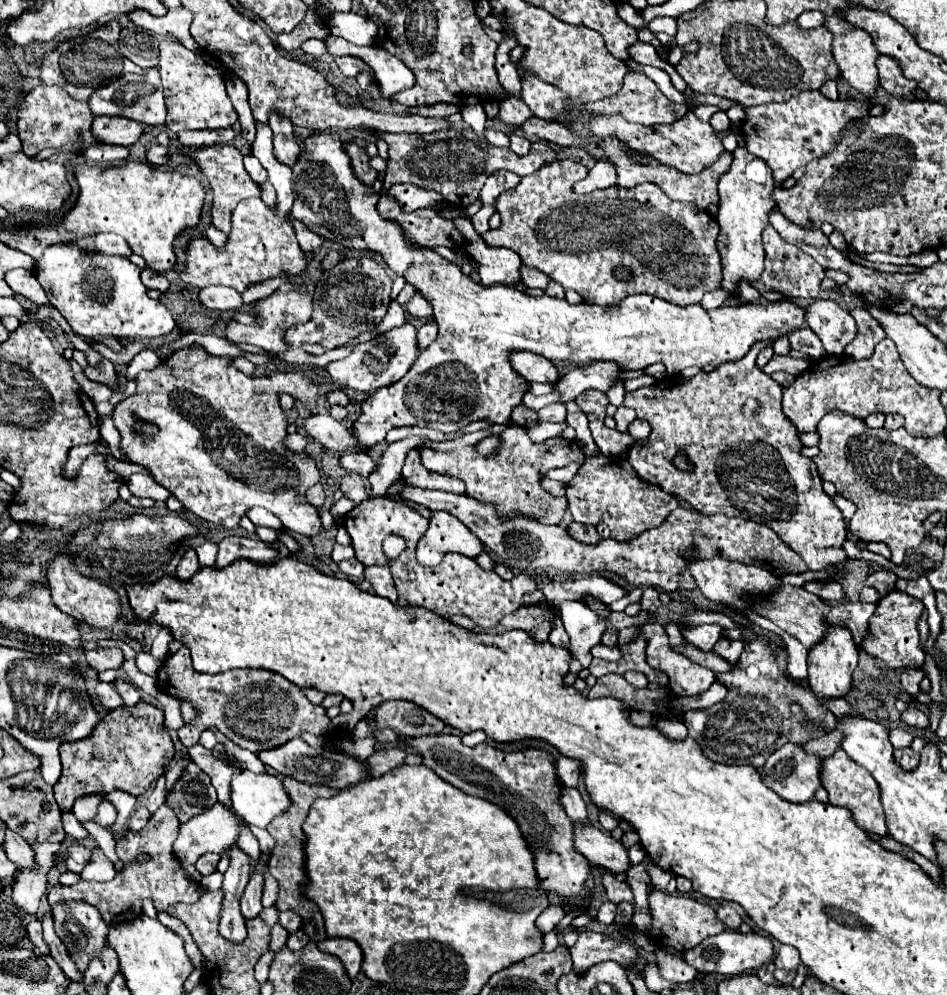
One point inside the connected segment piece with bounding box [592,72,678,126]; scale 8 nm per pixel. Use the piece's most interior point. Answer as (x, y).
(640, 101)

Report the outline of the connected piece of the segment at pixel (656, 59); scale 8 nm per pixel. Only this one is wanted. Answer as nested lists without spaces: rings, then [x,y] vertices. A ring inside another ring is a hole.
[[[634,42],[634,44],[632,44],[632,50],[630,50],[630,56],[632,56],[638,64],[652,64],[652,66],[658,66],[658,68],[664,68],[664,66],[666,66],[666,62],[660,60],[660,56],[656,54],[656,50],[654,50],[652,44]]]

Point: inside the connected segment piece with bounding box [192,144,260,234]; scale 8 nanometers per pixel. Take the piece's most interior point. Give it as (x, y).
(222, 165)

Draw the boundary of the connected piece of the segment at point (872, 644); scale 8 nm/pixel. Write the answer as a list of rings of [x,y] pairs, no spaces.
[[[884,596],[876,604],[876,612],[870,620],[870,632],[862,642],[862,648],[882,660],[888,668],[920,668],[924,652],[920,648],[920,634],[916,622],[924,610],[924,604],[912,596]]]

